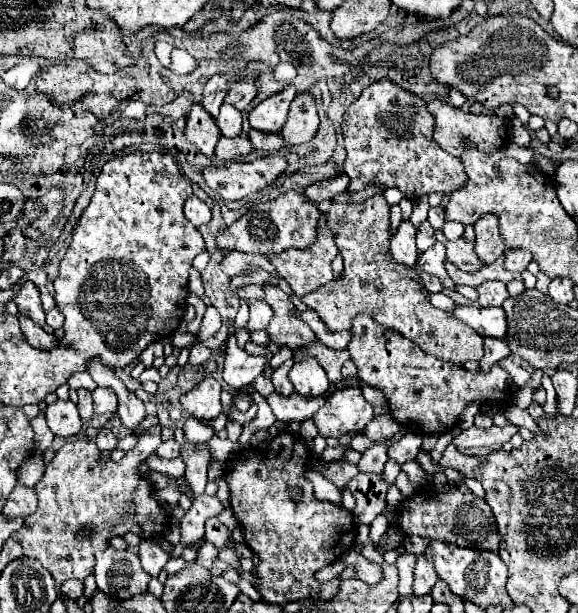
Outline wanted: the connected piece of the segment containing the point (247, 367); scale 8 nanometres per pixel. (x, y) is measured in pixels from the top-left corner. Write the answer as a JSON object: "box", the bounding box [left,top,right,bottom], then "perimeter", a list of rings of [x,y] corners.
{"box":[223,322,265,388],"perimeter":[[[228,322],[227,358],[223,366],[223,380],[233,388],[249,386],[265,368],[265,356],[251,356],[236,344],[234,322]]]}

